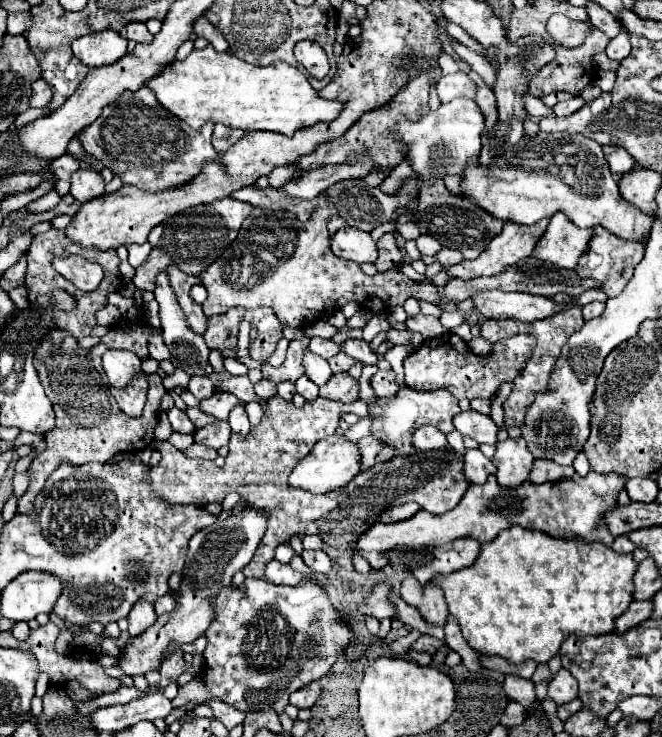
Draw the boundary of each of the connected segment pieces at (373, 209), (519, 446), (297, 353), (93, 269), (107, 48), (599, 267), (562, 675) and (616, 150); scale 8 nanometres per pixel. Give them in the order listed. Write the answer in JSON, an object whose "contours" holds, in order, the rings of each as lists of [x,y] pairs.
{"contours":[[[[403,178],[403,186],[399,192],[395,194],[385,194],[381,188],[373,188],[367,186],[363,180],[343,180],[337,182],[333,186],[329,186],[325,190],[325,194],[331,198],[331,202],[337,208],[337,214],[353,228],[363,230],[363,232],[371,232],[373,228],[377,228],[383,222],[391,222],[395,212],[399,208],[405,208],[407,214],[415,214],[417,212],[417,204],[419,204],[419,182],[417,178]]],[[[507,438],[497,442],[497,450],[493,456],[493,464],[497,466],[497,482],[501,486],[513,488],[527,480],[527,474],[533,464],[533,456],[529,454],[523,438]]],[[[303,336],[301,340],[291,340],[283,366],[273,368],[269,364],[263,364],[263,368],[261,368],[263,378],[279,384],[279,382],[285,382],[285,380],[295,382],[299,376],[303,376],[305,370],[303,370],[303,364],[301,364],[301,356],[303,356],[303,350],[307,346],[307,341],[310,341],[307,336]]],[[[69,256],[69,258],[55,258],[53,268],[61,272],[67,280],[71,280],[79,290],[95,290],[103,278],[101,266],[81,258],[81,256]]],[[[113,30],[93,32],[73,42],[73,54],[89,68],[117,62],[127,52],[127,40]]],[[[599,226],[593,228],[589,246],[585,250],[585,254],[581,254],[579,264],[577,264],[577,274],[581,278],[593,278],[597,282],[601,282],[601,290],[607,296],[617,296],[623,292],[625,284],[629,282],[629,278],[633,276],[635,266],[641,262],[645,252],[645,244],[639,242],[621,242],[619,238],[613,238],[607,230],[601,230]]],[[[561,668],[559,674],[549,682],[549,696],[557,702],[557,704],[565,704],[577,698],[577,680],[565,670]]],[[[603,146],[603,152],[607,156],[607,162],[609,162],[613,174],[625,174],[625,172],[633,170],[635,160],[631,158],[631,154],[625,148],[621,148],[621,146]]]]}

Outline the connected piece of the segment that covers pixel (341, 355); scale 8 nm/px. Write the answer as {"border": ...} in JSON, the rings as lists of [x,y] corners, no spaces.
{"border":[[[340,351],[337,355],[331,358],[331,370],[334,374],[340,373],[342,371],[348,371],[356,362],[354,358],[348,356],[344,352]]]}

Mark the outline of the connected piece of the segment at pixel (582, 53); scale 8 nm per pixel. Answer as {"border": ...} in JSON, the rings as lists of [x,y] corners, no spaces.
{"border":[[[593,28],[591,36],[579,46],[579,48],[563,48],[563,46],[555,46],[555,60],[549,62],[545,68],[539,70],[539,74],[535,74],[531,78],[531,84],[529,84],[529,94],[533,96],[545,96],[545,94],[551,94],[551,92],[569,92],[573,96],[577,96],[585,86],[593,84],[595,80],[595,66],[591,62],[591,56],[597,54],[597,52],[603,52],[605,46],[607,46],[609,38],[605,38],[605,34],[601,34],[597,28]]]}

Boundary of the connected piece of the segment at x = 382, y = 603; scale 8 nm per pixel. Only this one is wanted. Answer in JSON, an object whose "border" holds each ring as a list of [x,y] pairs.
{"border":[[[387,582],[375,584],[371,596],[363,600],[363,604],[359,606],[359,610],[363,614],[375,616],[377,620],[383,620],[385,616],[393,618],[395,616],[395,606],[389,602],[389,592],[391,592],[391,584],[387,584]]]}

